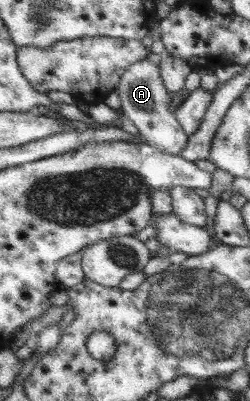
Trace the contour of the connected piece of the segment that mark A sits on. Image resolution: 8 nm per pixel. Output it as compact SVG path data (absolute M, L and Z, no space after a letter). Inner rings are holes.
M146 58L131 63L120 74L115 90L119 97L122 114L126 115L126 118L132 123L135 132L140 135L142 143L166 154L178 156L180 150L186 145L187 136L174 118L171 102L175 98L168 94L162 85L158 66L148 62Z

